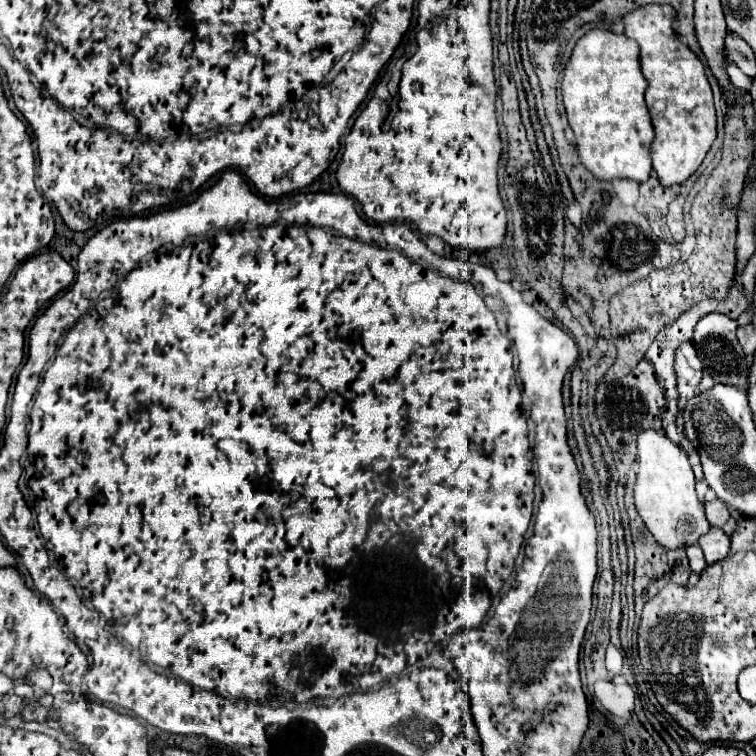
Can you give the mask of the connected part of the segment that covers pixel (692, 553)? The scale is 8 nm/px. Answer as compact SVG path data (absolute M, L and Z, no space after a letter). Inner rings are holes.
M689 546L689 548L687 548L687 556L689 556L689 564L691 564L691 570L693 570L693 572L699 574L699 572L707 566L707 562L705 562L703 552L701 552L699 546Z

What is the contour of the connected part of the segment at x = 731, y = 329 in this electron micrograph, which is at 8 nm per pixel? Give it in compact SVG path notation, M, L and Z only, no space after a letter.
M707 314L701 318L695 326L695 340L693 346L697 350L699 360L703 362L703 370L713 376L717 384L729 384L735 388L741 388L741 392L747 392L747 374L749 368L745 364L745 354L741 350L741 344L735 336L737 332L737 322L727 318L725 314Z

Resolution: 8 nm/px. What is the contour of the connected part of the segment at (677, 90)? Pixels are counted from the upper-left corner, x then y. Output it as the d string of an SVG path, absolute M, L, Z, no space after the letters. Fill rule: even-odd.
M669 4L641 6L625 16L625 36L641 46L641 66L649 82L645 100L655 128L651 148L653 170L663 186L687 182L717 136L713 92L705 76L705 68L695 52L691 52L691 48L675 34L673 18L675 8Z

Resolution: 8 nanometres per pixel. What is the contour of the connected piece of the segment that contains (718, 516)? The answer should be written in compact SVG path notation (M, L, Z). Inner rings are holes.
M713 500L713 502L705 502L705 510L707 510L707 520L711 526L721 528L727 536L731 536L735 532L735 518L729 514L729 508L725 502L721 500Z

